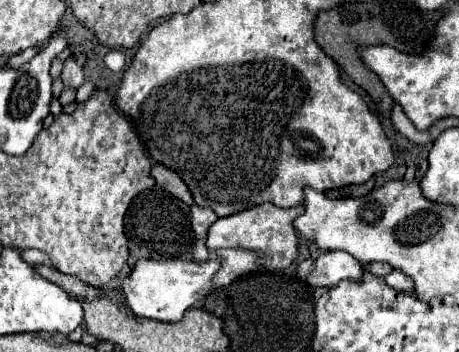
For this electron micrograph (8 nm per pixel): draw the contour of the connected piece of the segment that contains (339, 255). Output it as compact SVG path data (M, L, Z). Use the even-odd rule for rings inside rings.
M328 251L314 261L314 271L308 277L308 283L314 287L332 287L338 285L338 281L358 283L362 275L364 269L352 255L344 251Z

